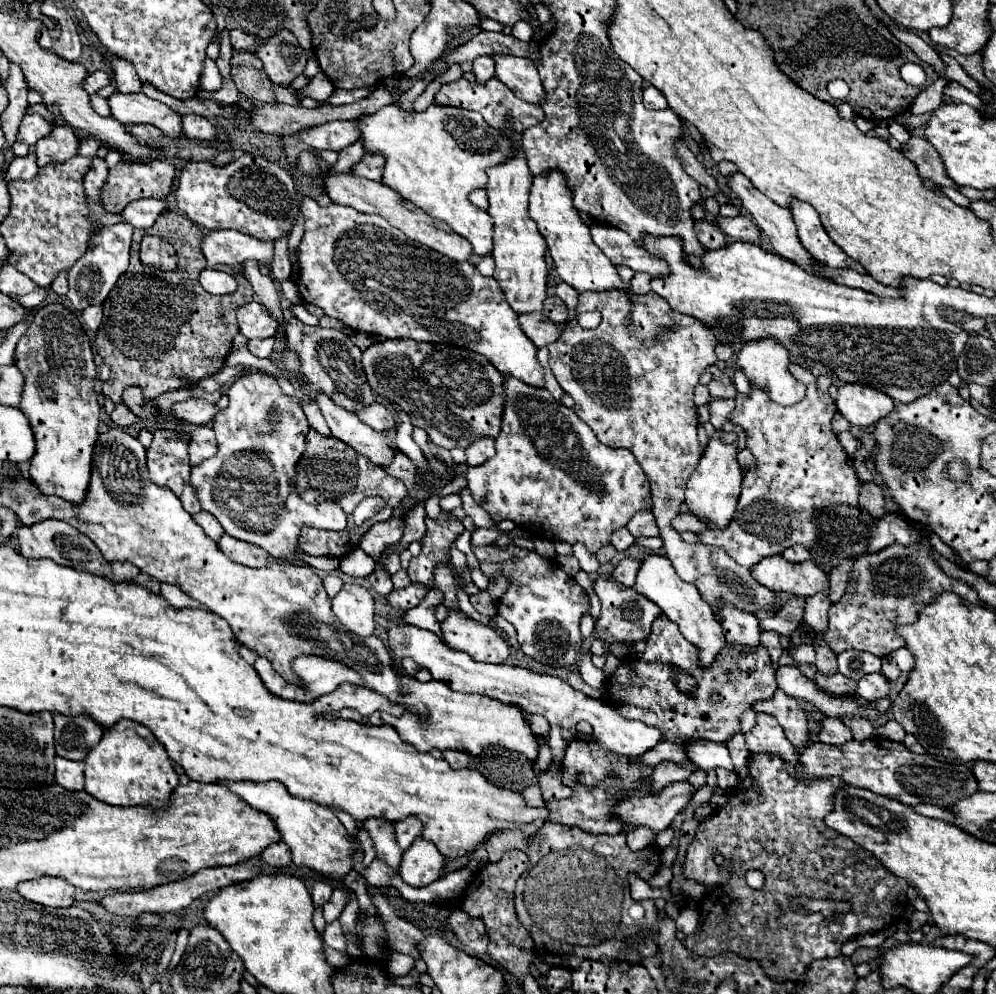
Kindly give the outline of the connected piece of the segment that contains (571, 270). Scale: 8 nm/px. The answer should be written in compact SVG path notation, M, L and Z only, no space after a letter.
M558 169L536 175L530 189L530 217L538 223L544 235L550 255L554 259L556 273L562 281L572 285L578 293L582 291L606 291L606 289L626 289L628 285L620 279L616 267L610 259L596 247L590 237L590 227L580 219L580 211L572 203L572 189Z

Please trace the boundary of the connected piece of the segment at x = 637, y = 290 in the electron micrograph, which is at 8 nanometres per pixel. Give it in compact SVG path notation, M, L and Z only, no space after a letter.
M636 273L634 277L632 277L632 281L630 281L630 287L628 287L628 291L632 293L632 295L644 295L644 293L648 293L650 291L650 275L644 275L644 273Z

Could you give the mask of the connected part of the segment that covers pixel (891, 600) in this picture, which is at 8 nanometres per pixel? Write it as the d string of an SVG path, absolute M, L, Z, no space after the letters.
M892 545L882 549L880 553L860 555L852 561L846 593L838 603L832 603L830 607L830 623L824 631L824 641L830 645L834 653L842 653L846 649L860 649L884 657L890 651L904 647L904 639L896 635L894 627L914 623L918 607L930 603L932 597L936 597L942 591L954 591L970 603L980 601L972 587L954 579L950 579L948 583L948 577L942 577L942 569L928 553L928 545L920 549Z

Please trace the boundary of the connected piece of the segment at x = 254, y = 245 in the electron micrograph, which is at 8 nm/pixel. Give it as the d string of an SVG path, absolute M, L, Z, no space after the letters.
M224 229L206 233L202 241L202 251L210 267L214 267L216 263L238 265L246 259L270 265L274 257L274 241L262 241L240 231Z

